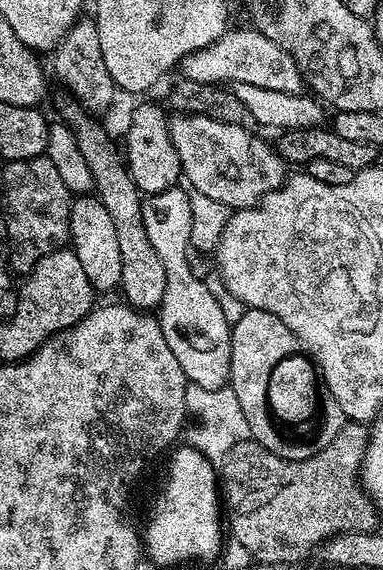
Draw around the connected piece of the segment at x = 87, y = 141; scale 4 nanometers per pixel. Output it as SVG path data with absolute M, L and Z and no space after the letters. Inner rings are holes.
M76 99L69 101L61 108L60 119L69 125L79 142L79 150L83 150L83 159L91 169L95 195L107 206L107 214L111 214L111 222L115 225L115 234L119 241L119 258L123 262L123 274L119 285L125 291L124 303L131 308L157 310L161 307L165 271L163 262L159 262L159 254L155 254L155 246L151 246L147 238L147 229L143 226L143 193L135 186L122 153L113 145L109 132L94 118Z

